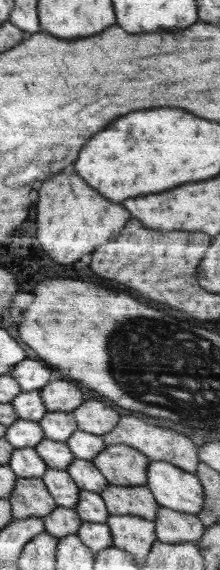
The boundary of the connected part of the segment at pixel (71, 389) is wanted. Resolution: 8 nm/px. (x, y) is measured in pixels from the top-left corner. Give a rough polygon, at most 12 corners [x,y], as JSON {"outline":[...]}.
{"outline":[[70,380],[40,390],[46,408],[69,412],[82,404],[82,392]]}

